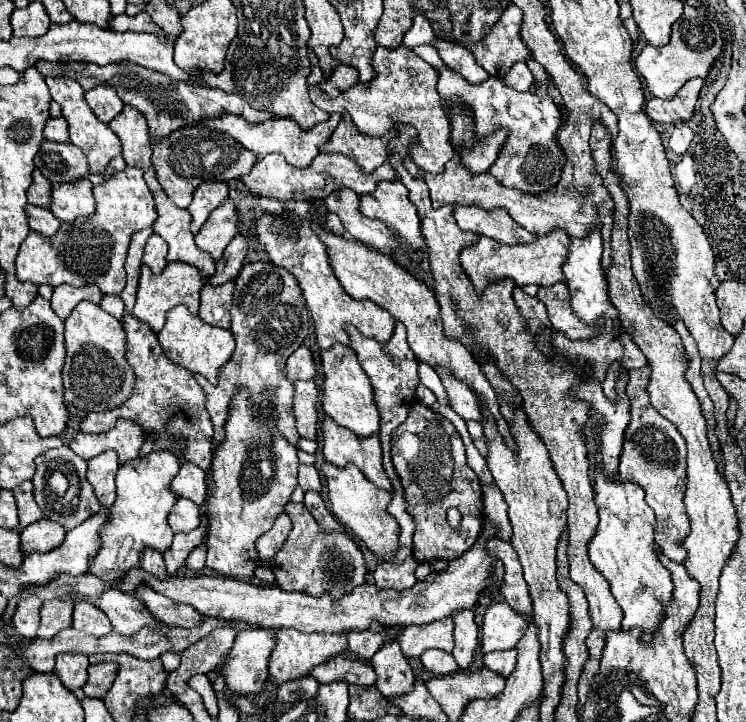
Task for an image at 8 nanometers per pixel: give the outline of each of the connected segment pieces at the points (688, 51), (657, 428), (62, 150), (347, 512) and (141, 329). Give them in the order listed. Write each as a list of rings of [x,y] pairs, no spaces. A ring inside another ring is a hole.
[[[686,5],[680,21],[672,25],[670,43],[664,47],[646,45],[642,53],[636,57],[636,69],[646,79],[646,85],[652,95],[660,99],[672,99],[686,81],[694,77],[704,79],[708,75],[708,69],[712,67],[712,63],[718,59],[722,51],[722,43],[724,43],[722,31],[714,21],[714,17]]]
[[[630,369],[630,381],[626,387],[626,395],[630,399],[630,415],[632,421],[626,429],[624,453],[620,457],[620,481],[634,481],[646,493],[646,503],[654,509],[658,521],[668,523],[668,557],[676,563],[684,563],[688,555],[684,549],[684,539],[688,537],[688,515],[684,509],[684,491],[686,491],[686,443],[678,429],[664,419],[656,409],[650,407],[650,399],[646,393],[648,369]]]
[[[44,141],[34,157],[34,163],[52,185],[76,181],[88,173],[84,153],[72,143]]]
[[[328,461],[322,463],[322,473],[328,485],[328,505],[334,517],[350,529],[358,539],[366,543],[366,547],[376,553],[378,557],[390,557],[396,553],[398,547],[398,523],[396,519],[386,511],[386,505],[390,503],[392,495],[384,489],[378,489],[372,485],[356,465],[336,467]]]
[[[132,313],[122,315],[122,327],[126,333],[126,353],[128,363],[132,365],[136,373],[136,385],[132,389],[132,397],[124,401],[124,405],[104,411],[104,413],[90,413],[82,419],[80,431],[82,433],[104,433],[116,425],[118,419],[130,419],[140,425],[140,429],[146,435],[156,435],[154,449],[156,451],[168,451],[168,449],[180,449],[182,457],[186,461],[192,461],[206,473],[210,471],[212,461],[212,421],[204,407],[206,395],[198,381],[188,373],[186,369],[180,369],[174,365],[158,345],[156,333],[148,329],[148,325],[140,323]],[[174,437],[182,437],[182,443],[176,443]]]

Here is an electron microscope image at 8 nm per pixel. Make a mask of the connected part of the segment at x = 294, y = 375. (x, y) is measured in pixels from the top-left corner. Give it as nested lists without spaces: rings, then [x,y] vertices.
[[[300,347],[300,349],[296,349],[290,357],[288,357],[288,361],[286,361],[286,367],[284,367],[284,373],[286,373],[286,377],[288,377],[288,381],[298,381],[298,379],[304,379],[304,381],[308,381],[308,379],[314,379],[314,375],[316,375],[316,369],[314,369],[314,363],[312,363],[312,353],[310,353],[310,349],[308,347]]]

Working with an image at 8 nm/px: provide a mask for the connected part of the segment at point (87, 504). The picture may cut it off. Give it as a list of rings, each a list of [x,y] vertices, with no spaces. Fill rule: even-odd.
[[[68,445],[58,449],[50,449],[36,457],[36,473],[32,477],[34,483],[34,501],[44,509],[46,519],[56,521],[66,531],[84,523],[88,517],[100,511],[100,501],[92,491],[92,485],[86,481],[86,461],[72,453]]]

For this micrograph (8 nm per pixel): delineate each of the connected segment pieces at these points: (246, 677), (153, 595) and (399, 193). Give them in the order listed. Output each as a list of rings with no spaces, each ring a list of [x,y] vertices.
[[[252,629],[252,631],[240,631],[236,635],[234,645],[220,667],[220,675],[226,681],[226,689],[232,695],[250,697],[250,695],[258,695],[266,689],[268,657],[272,653],[272,647],[274,647],[274,629]]]
[[[140,585],[140,593],[136,597],[146,605],[146,609],[156,617],[156,621],[164,621],[164,625],[170,627],[196,627],[204,619],[194,607],[174,603],[168,597],[156,593],[154,589],[148,589],[148,585]]]
[[[400,179],[380,181],[372,193],[360,195],[360,213],[370,219],[384,221],[410,247],[426,251],[426,243],[420,233],[420,217],[408,201],[408,189]]]

